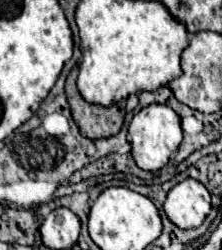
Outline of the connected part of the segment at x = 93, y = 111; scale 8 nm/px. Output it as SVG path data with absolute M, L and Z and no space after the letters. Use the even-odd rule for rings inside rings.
M73 69L65 81L65 93L67 93L73 121L77 123L81 135L87 139L103 139L103 137L117 135L125 121L125 109L121 105L101 107L101 105L87 103L79 95L75 79L77 79L77 71Z

